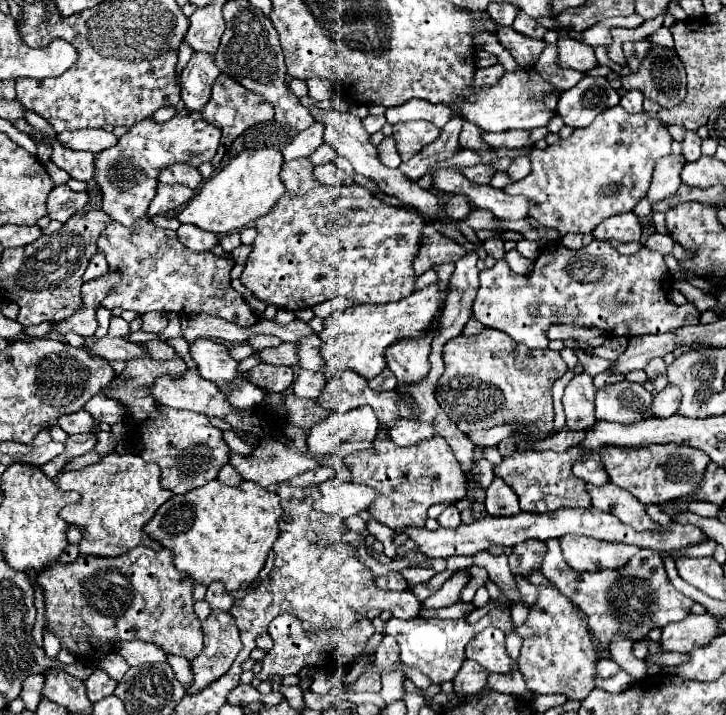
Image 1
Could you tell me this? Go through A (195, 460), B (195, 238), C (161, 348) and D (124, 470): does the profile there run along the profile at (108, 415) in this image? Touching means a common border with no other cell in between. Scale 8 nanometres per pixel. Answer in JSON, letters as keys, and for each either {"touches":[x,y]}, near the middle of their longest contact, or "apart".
{"A":{"touches":[115,401]},"B":"apart","C":"apart","D":"apart"}

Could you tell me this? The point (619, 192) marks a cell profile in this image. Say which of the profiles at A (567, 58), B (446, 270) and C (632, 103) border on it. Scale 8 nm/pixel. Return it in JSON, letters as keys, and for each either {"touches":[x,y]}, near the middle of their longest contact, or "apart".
{"A":"apart","B":"apart","C":{"touches":[628,111]}}

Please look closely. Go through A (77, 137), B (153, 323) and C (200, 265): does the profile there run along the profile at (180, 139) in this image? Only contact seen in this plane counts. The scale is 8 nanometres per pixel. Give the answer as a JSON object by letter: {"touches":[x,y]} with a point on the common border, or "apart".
{"A":{"touches":[108,147]},"B":"apart","C":{"touches":[128,225]}}

